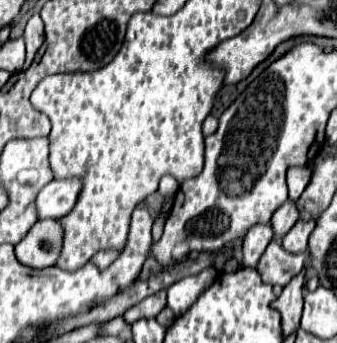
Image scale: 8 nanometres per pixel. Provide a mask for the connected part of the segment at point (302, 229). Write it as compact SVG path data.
M299 220L289 232L287 236L283 238L283 248L291 254L299 254L299 252L307 252L307 240L311 236L311 232L315 230L315 222L305 222L305 220Z

